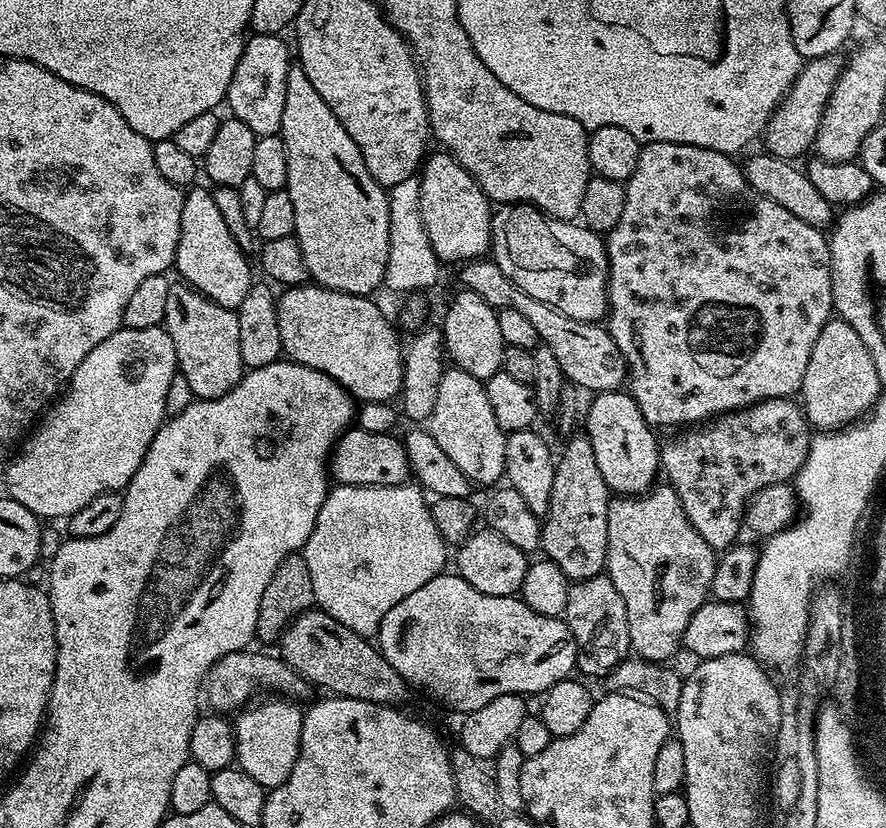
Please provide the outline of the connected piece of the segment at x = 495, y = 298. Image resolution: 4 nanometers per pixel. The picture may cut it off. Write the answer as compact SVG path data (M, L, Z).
M491 258L469 260L459 265L460 280L467 291L478 294L482 302L497 310L518 310L534 325L536 339L540 344L550 346L554 358L558 358L558 366L562 366L565 381L585 388L588 394L597 392L619 392L624 385L624 363L626 357L618 350L614 338L607 327L590 320L575 320L562 310L554 310L554 306L546 306L546 302L538 302L538 298L530 298L526 290L514 286L514 282L496 265Z

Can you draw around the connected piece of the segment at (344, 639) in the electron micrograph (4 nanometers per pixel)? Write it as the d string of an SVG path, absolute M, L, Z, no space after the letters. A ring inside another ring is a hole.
M309 610L296 616L280 635L278 655L309 685L325 688L332 696L345 696L362 702L404 706L410 693L407 680L386 662L379 647L371 639L359 636L342 626L330 614Z

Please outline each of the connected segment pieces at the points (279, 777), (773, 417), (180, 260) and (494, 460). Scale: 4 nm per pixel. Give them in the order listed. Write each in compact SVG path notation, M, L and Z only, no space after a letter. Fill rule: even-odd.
M288 698L264 699L268 700L262 701L261 704L253 703L235 717L237 718L234 720L235 763L246 774L250 774L254 782L258 782L265 790L271 790L282 786L282 782L290 778L290 770L294 770L294 762L300 753L304 712L296 705L299 703Z
M795 399L760 400L749 408L726 412L699 426L677 431L673 440L663 441L660 466L663 475L668 475L665 476L667 483L678 494L694 530L706 538L710 547L723 550L731 548L741 539L744 511L748 509L754 494L758 494L758 490L766 490L766 486L787 484L795 478L808 454L813 435L803 407Z
M189 187L184 193L174 272L195 292L201 292L218 306L234 310L240 305L242 298L250 294L254 283L252 268L248 265L249 257L238 246L238 242L234 242L234 234L230 234L230 226L226 226L222 219L211 191L207 187L200 187Z
M455 366L445 370L438 386L434 414L426 421L426 427L434 442L442 446L446 458L450 458L450 462L454 462L454 466L458 466L473 485L496 486L501 483L506 462L506 433L494 419L494 409L486 398L484 381Z

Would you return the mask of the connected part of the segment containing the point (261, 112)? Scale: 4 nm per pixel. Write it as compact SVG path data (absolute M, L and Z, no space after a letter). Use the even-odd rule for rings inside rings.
M249 35L244 41L242 58L238 58L238 66L234 66L234 78L230 78L226 108L232 111L229 113L235 119L246 122L258 138L275 136L282 126L282 109L286 106L286 74L290 67L290 44L284 39L283 35Z

